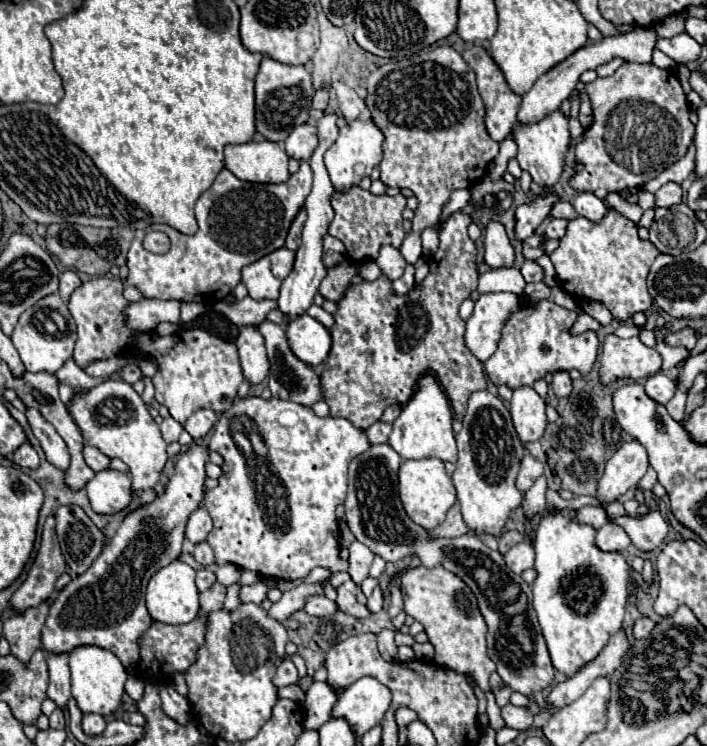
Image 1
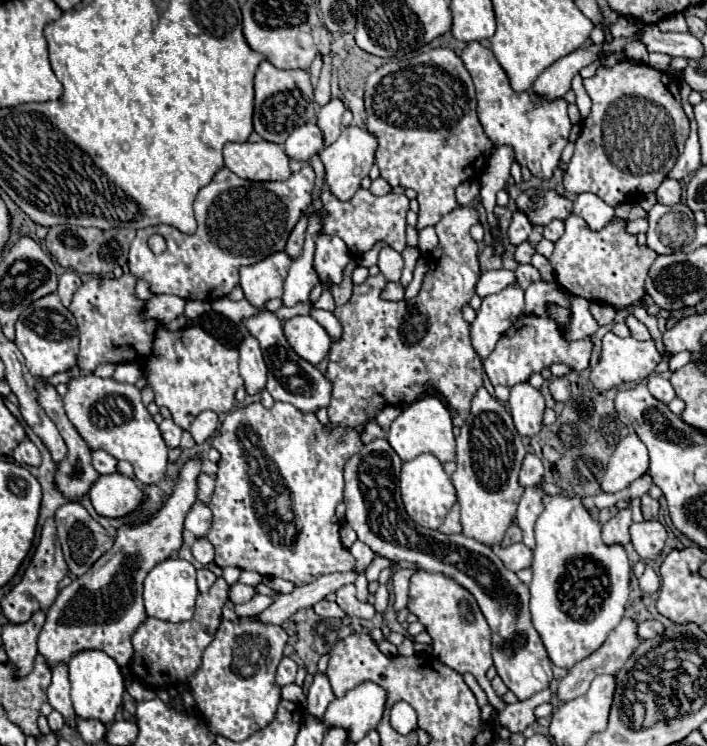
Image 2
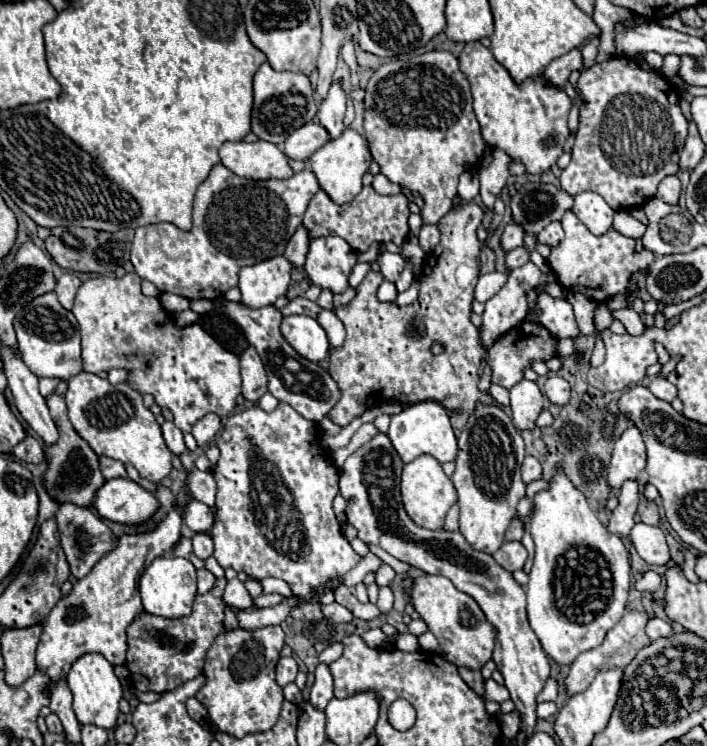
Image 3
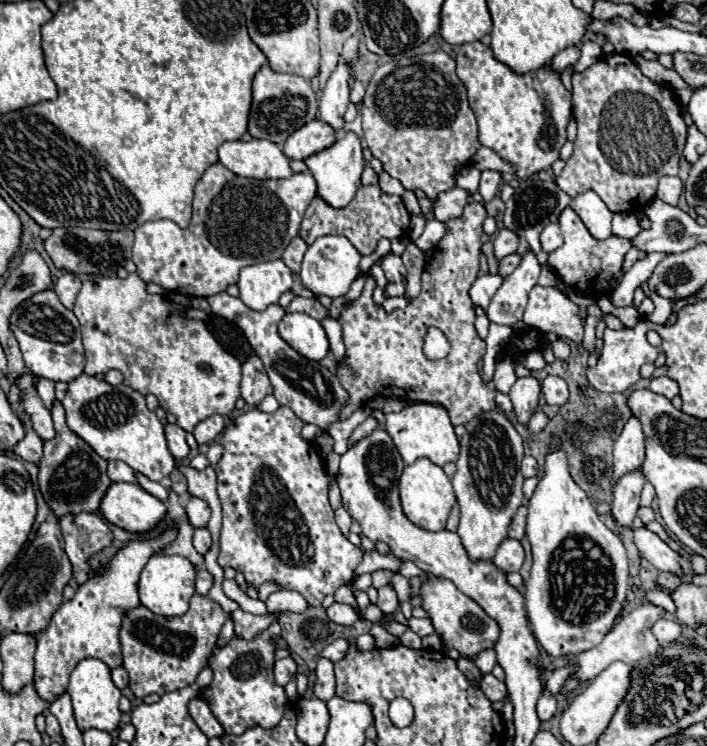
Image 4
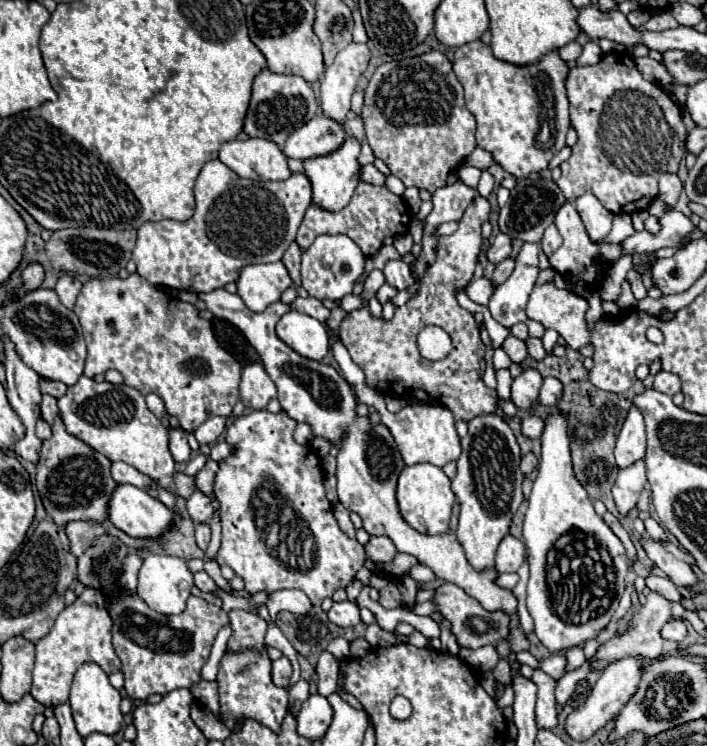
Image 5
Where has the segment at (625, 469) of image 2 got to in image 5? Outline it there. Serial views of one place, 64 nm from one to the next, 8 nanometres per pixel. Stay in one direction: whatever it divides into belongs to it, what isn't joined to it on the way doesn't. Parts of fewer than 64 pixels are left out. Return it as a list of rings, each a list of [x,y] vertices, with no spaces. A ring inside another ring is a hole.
[[[632,406],[628,412],[628,418],[620,430],[620,436],[616,440],[614,456],[618,468],[628,468],[634,462],[642,460],[646,452],[646,434],[644,434],[644,418],[642,414]]]

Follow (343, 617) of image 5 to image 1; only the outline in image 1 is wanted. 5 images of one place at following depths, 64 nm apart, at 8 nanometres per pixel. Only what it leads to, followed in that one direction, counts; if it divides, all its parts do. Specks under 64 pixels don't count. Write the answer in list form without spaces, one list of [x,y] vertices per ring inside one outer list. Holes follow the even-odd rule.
[[[306,596],[304,612],[308,612],[310,616],[330,616],[336,610],[338,610],[336,602],[328,600],[326,596]]]

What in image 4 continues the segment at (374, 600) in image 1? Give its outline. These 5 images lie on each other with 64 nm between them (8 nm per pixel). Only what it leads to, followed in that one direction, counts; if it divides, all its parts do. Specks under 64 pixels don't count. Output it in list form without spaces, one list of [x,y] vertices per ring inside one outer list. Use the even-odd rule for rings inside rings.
[[[384,586],[378,590],[378,602],[376,606],[384,612],[384,614],[392,614],[398,608],[398,596],[394,592],[392,586]]]

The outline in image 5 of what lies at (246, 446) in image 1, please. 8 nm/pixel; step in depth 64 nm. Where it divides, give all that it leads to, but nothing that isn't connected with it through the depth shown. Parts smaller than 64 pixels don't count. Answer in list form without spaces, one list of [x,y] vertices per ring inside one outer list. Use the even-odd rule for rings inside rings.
[[[252,410],[250,414],[246,416],[240,416],[236,418],[230,428],[226,430],[226,442],[232,446],[232,452],[228,458],[224,458],[222,462],[218,462],[220,470],[216,474],[216,480],[214,480],[214,494],[220,502],[220,518],[222,518],[222,546],[218,550],[218,558],[216,562],[220,566],[230,566],[236,576],[240,576],[244,580],[244,588],[250,592],[250,594],[256,594],[260,590],[266,590],[266,592],[276,592],[276,590],[284,590],[284,588],[296,588],[296,590],[302,590],[310,602],[314,606],[320,606],[324,598],[330,598],[338,588],[346,588],[356,572],[362,568],[364,564],[364,558],[366,558],[366,552],[364,552],[364,546],[358,542],[358,540],[350,540],[340,528],[338,528],[338,522],[332,514],[332,504],[328,502],[326,498],[326,492],[324,492],[324,470],[320,466],[320,458],[316,456],[316,452],[310,448],[310,446],[302,446],[294,440],[294,430],[296,430],[296,420],[290,420],[290,416],[286,416],[286,412],[278,412],[278,414],[272,414],[268,410]]]

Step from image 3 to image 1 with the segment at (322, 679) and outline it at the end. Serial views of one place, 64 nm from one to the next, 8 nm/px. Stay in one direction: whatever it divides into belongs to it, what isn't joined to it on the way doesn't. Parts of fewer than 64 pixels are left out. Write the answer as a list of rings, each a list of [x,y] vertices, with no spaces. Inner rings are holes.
[[[314,682],[306,692],[304,730],[318,730],[332,716],[336,702],[338,696],[330,690],[326,682]]]

